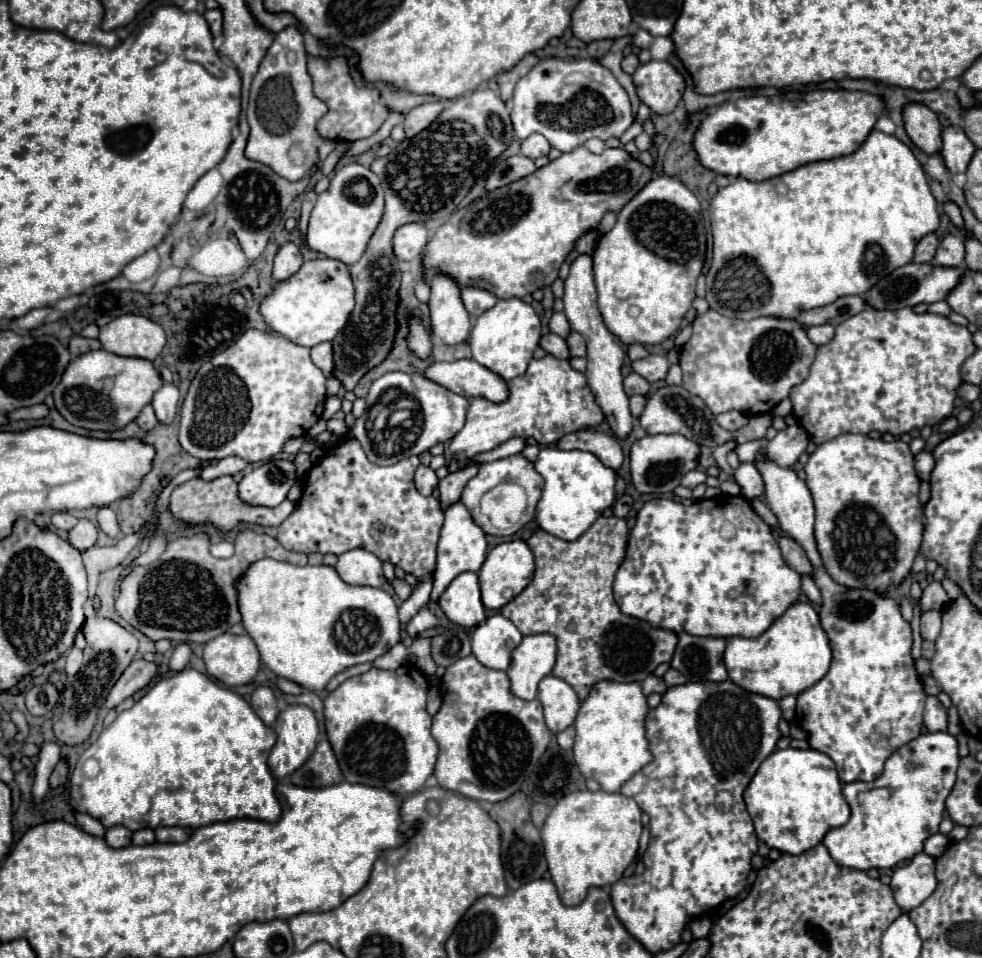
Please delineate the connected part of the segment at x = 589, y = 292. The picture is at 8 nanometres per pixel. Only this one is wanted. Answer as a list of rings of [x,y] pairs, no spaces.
[[[578,255],[574,259],[574,263],[570,265],[570,275],[564,281],[564,313],[570,321],[572,331],[580,333],[586,343],[588,343],[588,369],[586,369],[586,377],[588,377],[588,385],[596,397],[596,403],[600,405],[600,409],[606,415],[606,421],[612,425],[614,433],[624,439],[630,431],[632,431],[632,421],[634,417],[630,415],[628,409],[628,397],[622,389],[622,359],[624,359],[624,351],[622,347],[614,341],[614,335],[606,329],[602,315],[596,307],[596,287],[594,287],[594,273],[592,273],[592,257],[590,255]]]

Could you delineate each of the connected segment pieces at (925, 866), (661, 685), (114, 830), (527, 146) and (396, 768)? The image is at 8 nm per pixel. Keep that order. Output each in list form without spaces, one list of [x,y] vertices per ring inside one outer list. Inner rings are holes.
[[[918,853],[904,865],[894,867],[890,881],[894,899],[902,911],[912,911],[918,907],[932,895],[936,885],[938,881],[934,877],[934,857],[926,853]]]
[[[648,675],[640,685],[642,685],[644,695],[650,695],[650,693],[664,693],[664,691],[668,689],[666,683],[664,683],[660,677],[656,677],[656,675]]]
[[[116,825],[116,827],[110,827],[106,831],[106,837],[104,841],[110,845],[110,847],[128,847],[132,843],[132,831],[122,827],[122,825]]]
[[[534,133],[522,141],[522,155],[530,157],[530,159],[538,159],[542,155],[548,155],[548,151],[550,151],[550,143],[538,133]]]
[[[402,665],[394,671],[372,667],[370,671],[346,679],[324,699],[326,735],[340,763],[342,775],[348,783],[362,783],[386,789],[394,795],[410,795],[424,787],[426,779],[434,773],[438,743],[432,737],[432,717],[426,711],[428,681],[426,675],[414,665]]]

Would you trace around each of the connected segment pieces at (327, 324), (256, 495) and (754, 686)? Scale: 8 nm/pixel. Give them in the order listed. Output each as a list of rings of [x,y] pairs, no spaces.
[[[314,259],[304,261],[302,269],[284,283],[278,283],[274,291],[262,301],[260,311],[268,325],[292,343],[314,347],[324,341],[332,341],[336,333],[348,323],[352,307],[356,305],[356,291],[352,277],[348,275],[348,265],[336,259]]]
[[[272,459],[244,473],[240,481],[240,499],[250,505],[280,505],[296,483],[296,465],[292,461]]]
[[[794,603],[764,635],[746,639],[730,637],[724,651],[728,677],[746,691],[780,701],[786,695],[800,695],[816,685],[830,667],[832,649],[826,631],[820,627],[818,613],[810,603]]]

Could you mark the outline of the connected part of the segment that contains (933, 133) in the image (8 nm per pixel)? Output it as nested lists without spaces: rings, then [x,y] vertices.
[[[920,103],[904,107],[904,127],[912,143],[928,155],[942,149],[942,125],[934,111]]]

